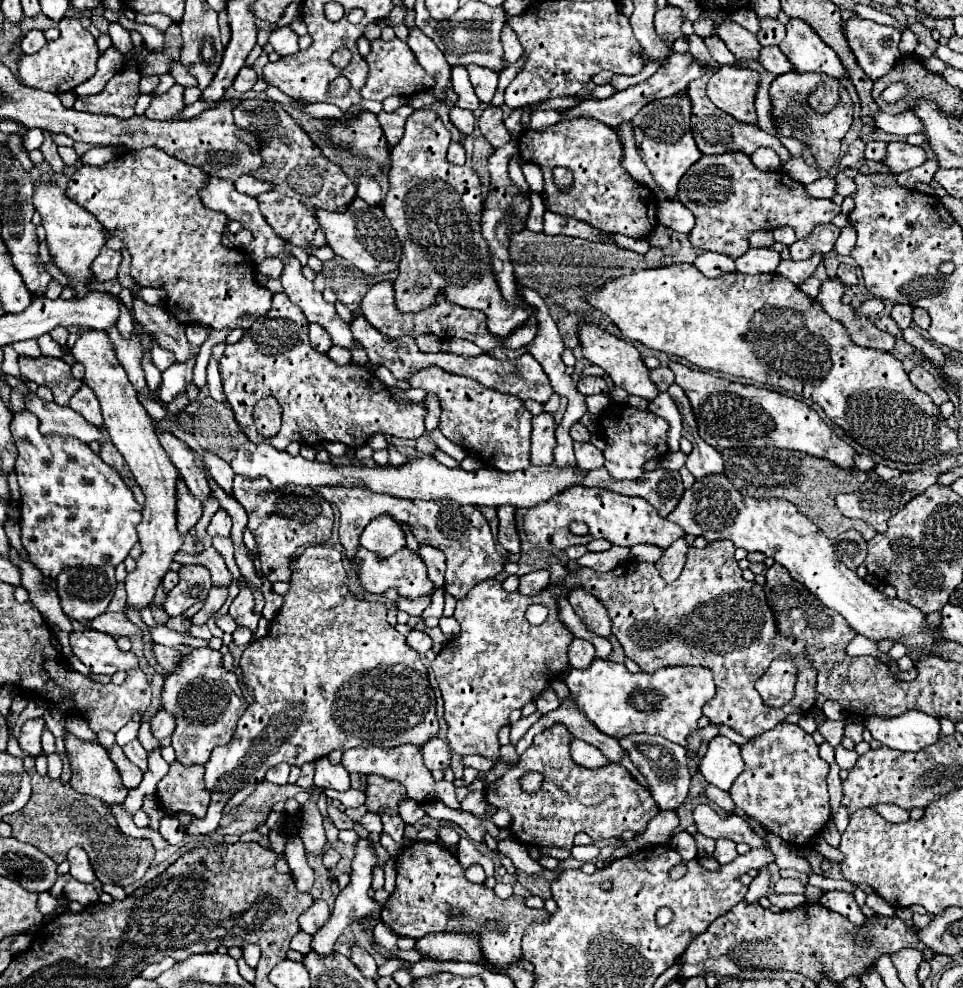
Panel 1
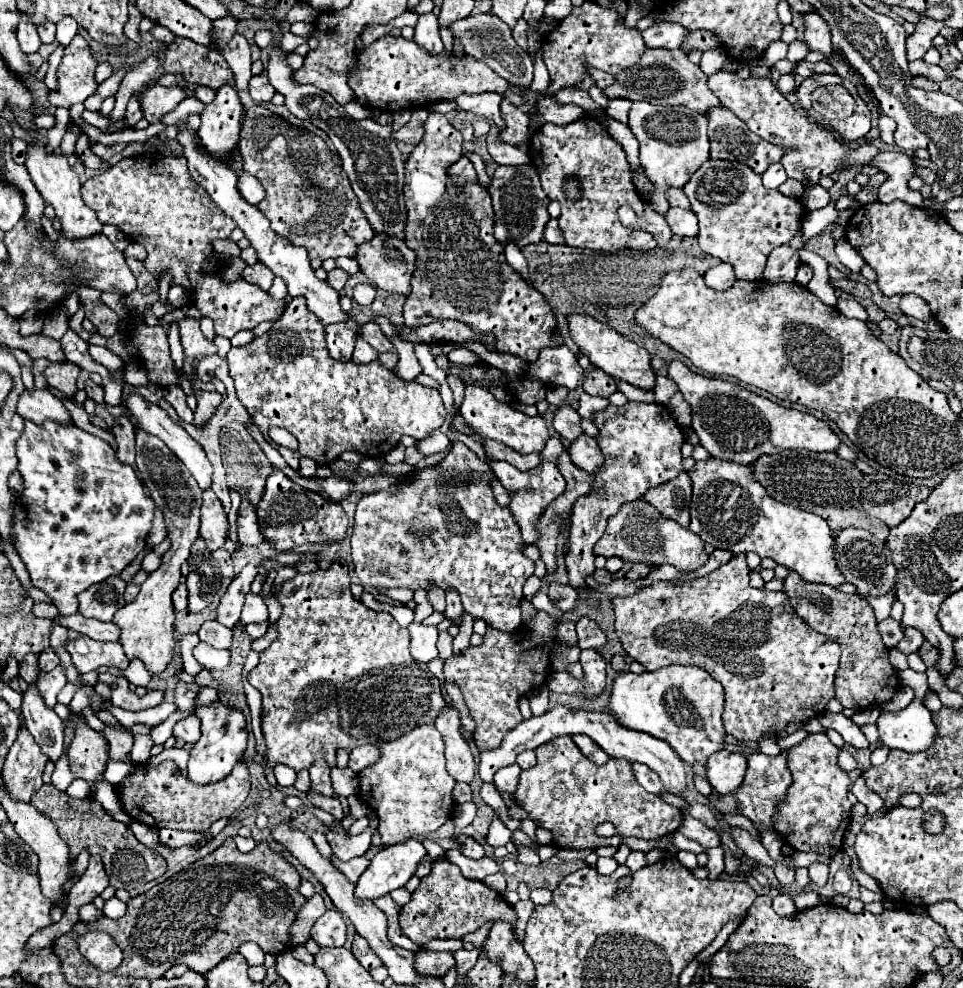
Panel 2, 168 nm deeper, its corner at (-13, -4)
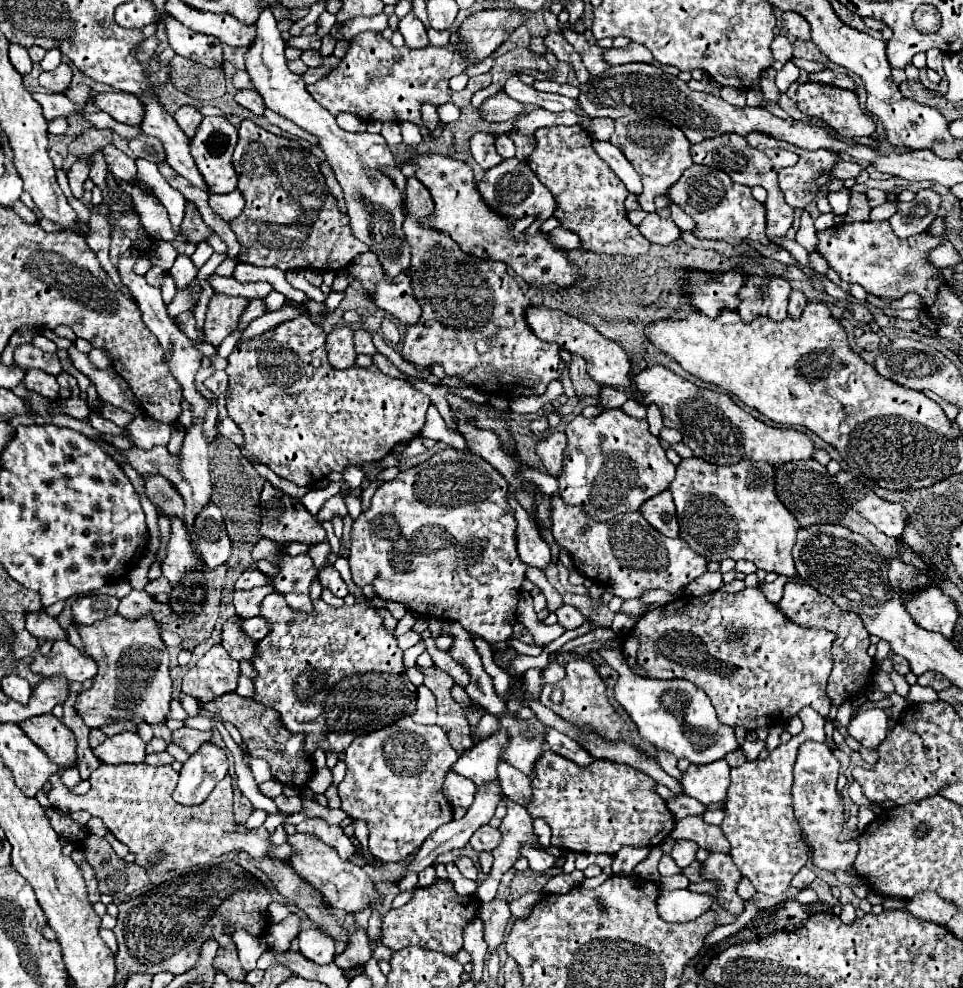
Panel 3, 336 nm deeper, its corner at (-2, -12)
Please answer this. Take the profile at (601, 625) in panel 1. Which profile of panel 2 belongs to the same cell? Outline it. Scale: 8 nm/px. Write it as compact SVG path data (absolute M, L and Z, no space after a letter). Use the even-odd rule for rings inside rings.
M627 402L621 408L607 406L605 410L595 414L593 422L599 428L597 440L599 448L605 454L605 468L601 468L601 472L595 472L597 492L581 496L581 500L573 504L569 554L565 562L567 562L569 582L579 592L579 596L585 596L589 604L599 604L599 600L587 588L585 578L595 571L593 546L603 536L607 518L613 516L623 502L639 500L649 488L673 480L683 470L681 446L685 442L685 436L677 420L661 404Z

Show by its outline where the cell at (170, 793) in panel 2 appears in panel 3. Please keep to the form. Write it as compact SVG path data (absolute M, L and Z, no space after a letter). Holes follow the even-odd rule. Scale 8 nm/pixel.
M104 764L92 772L90 792L84 796L70 794L60 776L52 776L50 782L54 788L48 800L52 808L60 812L71 814L86 810L88 814L102 818L116 840L126 844L128 850L136 856L134 862L146 870L182 870L184 866L206 864L210 858L218 858L230 852L246 852L254 858L268 858L268 832L264 828L246 830L234 820L234 789L230 776L226 776L200 806L182 806L174 802L172 792L178 778L179 774L171 765Z

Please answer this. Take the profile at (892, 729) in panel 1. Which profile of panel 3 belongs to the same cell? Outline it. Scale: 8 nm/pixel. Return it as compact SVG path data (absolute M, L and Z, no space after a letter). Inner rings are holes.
M870 708L870 710L860 710L856 716L852 716L846 730L862 746L878 748L878 744L888 734L886 724L888 724L886 712L880 708Z

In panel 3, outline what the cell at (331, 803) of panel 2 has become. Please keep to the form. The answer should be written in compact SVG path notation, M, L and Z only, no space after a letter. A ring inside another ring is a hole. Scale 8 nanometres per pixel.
M278 796L278 798L274 798L274 802L276 802L278 810L282 810L286 814L296 814L296 812L302 810L302 800L298 796L290 796L290 798L288 796Z

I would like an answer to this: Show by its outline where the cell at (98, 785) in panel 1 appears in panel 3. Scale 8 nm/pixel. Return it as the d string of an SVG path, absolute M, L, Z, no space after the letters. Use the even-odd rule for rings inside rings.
M34 716L18 722L18 726L50 756L54 764L72 766L76 762L76 738L56 716Z

